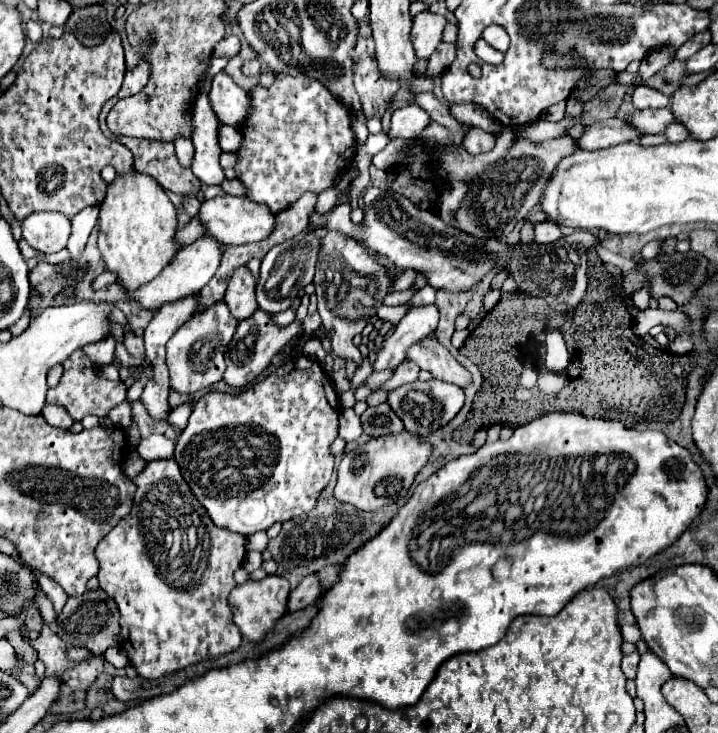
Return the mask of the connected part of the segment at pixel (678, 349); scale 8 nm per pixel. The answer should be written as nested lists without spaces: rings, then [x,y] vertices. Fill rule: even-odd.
[[[680,334],[680,336],[676,336],[676,340],[670,344],[670,350],[676,352],[676,354],[686,354],[686,352],[692,350],[692,342],[690,342],[690,338],[688,338],[686,334]]]

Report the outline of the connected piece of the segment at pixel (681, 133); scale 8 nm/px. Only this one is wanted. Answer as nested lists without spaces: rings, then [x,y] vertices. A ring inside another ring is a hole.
[[[672,122],[672,124],[666,128],[664,136],[666,136],[670,142],[682,142],[682,140],[686,140],[690,134],[688,134],[688,130],[686,130],[680,122]]]

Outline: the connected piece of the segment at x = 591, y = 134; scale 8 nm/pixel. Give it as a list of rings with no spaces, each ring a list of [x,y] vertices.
[[[610,118],[584,128],[584,134],[576,138],[576,146],[584,150],[602,150],[622,142],[638,142],[640,134],[620,118]]]

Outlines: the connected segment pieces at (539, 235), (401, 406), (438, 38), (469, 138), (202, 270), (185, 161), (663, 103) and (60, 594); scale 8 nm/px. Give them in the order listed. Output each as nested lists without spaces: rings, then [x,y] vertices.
[[[538,222],[534,226],[534,232],[536,232],[536,244],[552,244],[558,238],[562,238],[560,226],[552,222]]]
[[[432,378],[428,382],[416,380],[412,384],[402,384],[400,388],[388,392],[388,404],[392,406],[396,416],[404,422],[406,430],[426,438],[430,432],[442,428],[456,416],[456,412],[464,406],[464,392],[460,386],[442,382],[436,378]]]
[[[420,12],[412,18],[412,46],[416,46],[418,60],[428,60],[442,42],[444,24],[446,18],[432,12]]]
[[[470,128],[464,136],[464,150],[468,150],[470,154],[482,154],[482,152],[490,152],[496,144],[494,134],[484,132],[480,128]]]
[[[204,234],[194,244],[186,246],[184,250],[180,250],[176,254],[176,260],[172,260],[172,264],[168,264],[168,268],[164,268],[164,272],[160,272],[152,282],[144,284],[136,292],[126,292],[124,300],[134,302],[140,310],[156,312],[164,304],[172,304],[176,300],[188,298],[192,294],[198,294],[210,282],[210,278],[214,276],[214,272],[218,268],[218,258],[220,258],[220,244],[212,236]]]
[[[178,136],[176,142],[174,142],[174,146],[176,146],[176,156],[178,156],[180,164],[188,168],[190,162],[192,162],[192,142],[184,140],[184,136]]]
[[[636,86],[636,90],[634,90],[634,106],[638,110],[646,110],[646,108],[666,108],[668,102],[670,102],[668,96],[660,94],[654,88]]]
[[[36,570],[36,582],[38,582],[38,586],[44,590],[44,594],[52,600],[54,610],[56,610],[56,614],[58,614],[58,612],[62,610],[66,598],[68,598],[68,594],[66,594],[50,576],[46,576],[46,574],[42,574],[42,572],[38,572],[38,570]]]

